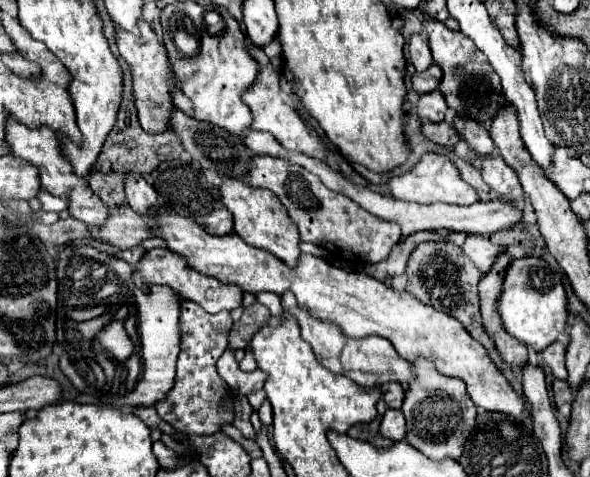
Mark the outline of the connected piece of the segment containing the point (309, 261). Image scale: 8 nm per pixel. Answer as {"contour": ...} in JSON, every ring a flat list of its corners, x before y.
{"contour":[[164,207,152,209,152,219,156,219,156,227,150,229,152,235,164,239,166,247,182,255,188,267,192,267,194,271,214,275,220,281,238,285,242,291,248,293,272,291,276,295,284,295,286,291,292,291,302,309,306,309,320,321,338,325,346,337,386,337,402,359,414,363,416,359,424,357,430,359,440,373,462,379,466,383,466,393,470,395,474,405,486,411,508,413,518,419,524,419,528,415,524,413,528,409,526,401,512,391,504,375,486,355,486,349,466,333,462,323,442,311,436,311,434,307,420,303,410,293,398,293,366,273,348,273,344,269,328,265,328,261,314,255,300,255,298,265,292,269,268,251,248,245,236,233,224,237,208,235,192,219,176,215,174,211,168,211]]}

